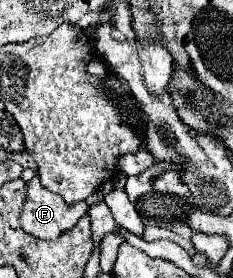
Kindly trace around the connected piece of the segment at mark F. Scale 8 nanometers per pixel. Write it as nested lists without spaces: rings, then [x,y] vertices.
[[[34,177],[28,183],[28,197],[20,221],[26,233],[44,241],[52,241],[64,231],[72,229],[86,211],[88,205],[84,201],[68,205],[60,195],[40,185],[40,179]]]

